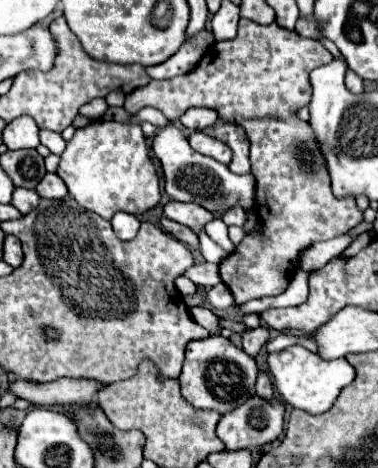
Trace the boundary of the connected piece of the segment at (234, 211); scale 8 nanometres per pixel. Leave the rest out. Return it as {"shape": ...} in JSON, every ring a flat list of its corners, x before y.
{"shape":[[234,205,232,209,228,209,228,213,224,213,224,223,226,225,238,225,238,227,242,227,244,221,246,221,246,213,238,205]]}

